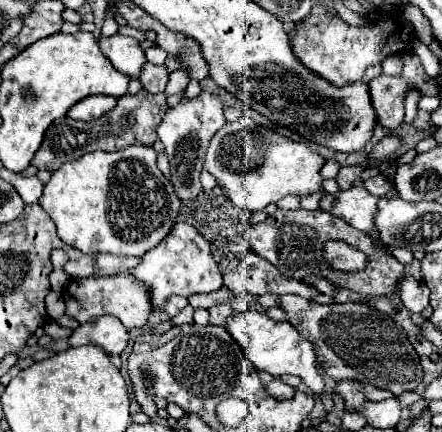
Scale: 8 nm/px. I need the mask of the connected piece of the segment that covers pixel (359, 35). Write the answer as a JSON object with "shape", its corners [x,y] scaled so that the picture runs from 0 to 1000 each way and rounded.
{"shape":[[[713,14],[699,42],[690,42],[672,60],[658,88],[658,106],[663,120],[681,134],[681,144],[690,144],[690,153],[699,153],[713,171],[722,171],[726,181],[735,181],[758,199],[781,199],[785,190],[821,185],[830,153],[862,148],[876,130],[894,120],[925,120],[930,93],[934,93],[934,60],[907,37],[907,28],[867,32],[867,42],[848,60],[799,65],[767,37],[744,42],[735,19]]]}

